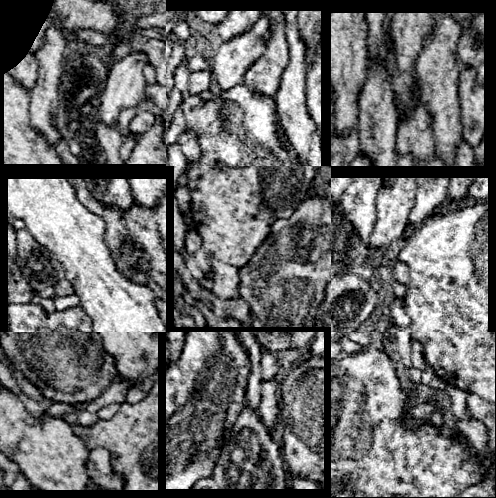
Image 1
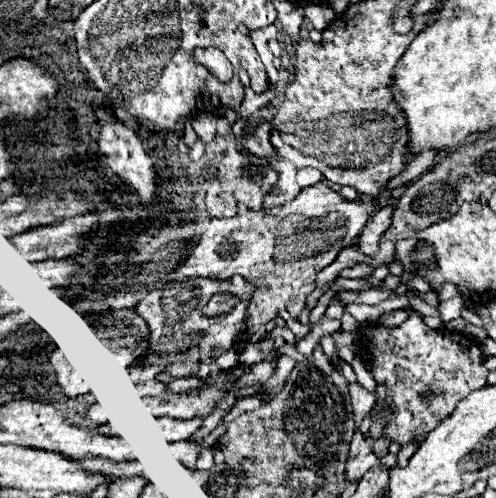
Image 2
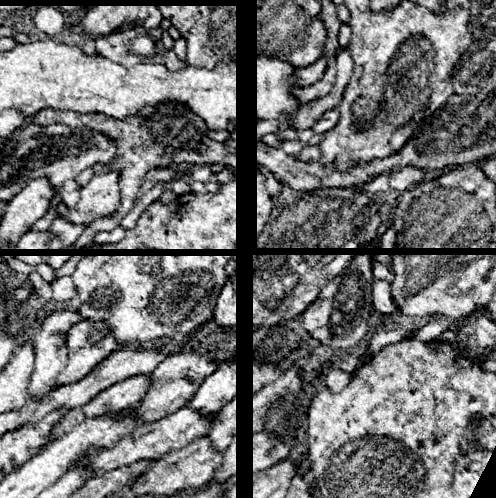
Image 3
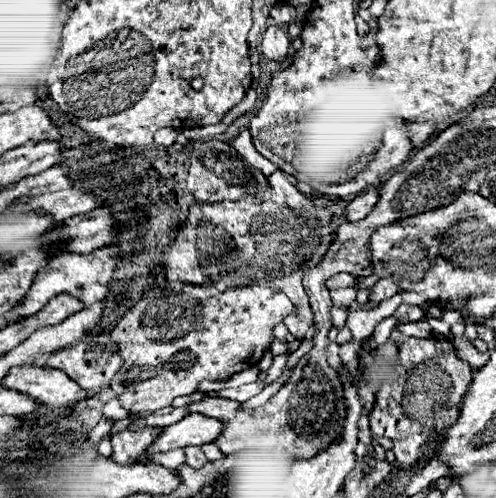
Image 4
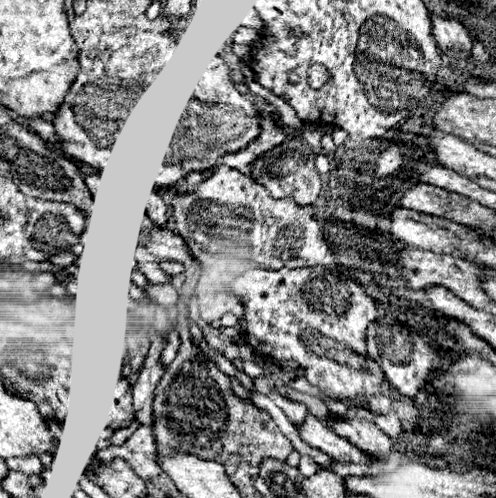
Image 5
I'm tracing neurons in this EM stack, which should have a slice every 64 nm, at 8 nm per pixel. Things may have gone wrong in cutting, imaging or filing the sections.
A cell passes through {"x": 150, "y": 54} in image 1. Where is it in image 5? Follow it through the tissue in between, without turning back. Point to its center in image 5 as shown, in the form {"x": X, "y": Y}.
{"x": 368, "y": 437}

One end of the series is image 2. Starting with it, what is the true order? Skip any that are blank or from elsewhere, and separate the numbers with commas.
2, 5, 4, 3, 1

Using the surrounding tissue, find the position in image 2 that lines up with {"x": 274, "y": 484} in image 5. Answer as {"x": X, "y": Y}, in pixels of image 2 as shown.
{"x": 233, "y": 478}

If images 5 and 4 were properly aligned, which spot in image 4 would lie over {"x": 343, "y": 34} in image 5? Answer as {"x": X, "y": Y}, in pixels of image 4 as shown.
{"x": 171, "y": 46}

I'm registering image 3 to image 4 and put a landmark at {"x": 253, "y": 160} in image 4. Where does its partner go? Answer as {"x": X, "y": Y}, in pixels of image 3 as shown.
{"x": 373, "y": 294}

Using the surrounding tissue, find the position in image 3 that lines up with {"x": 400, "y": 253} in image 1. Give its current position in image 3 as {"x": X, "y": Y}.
{"x": 323, "y": 383}

